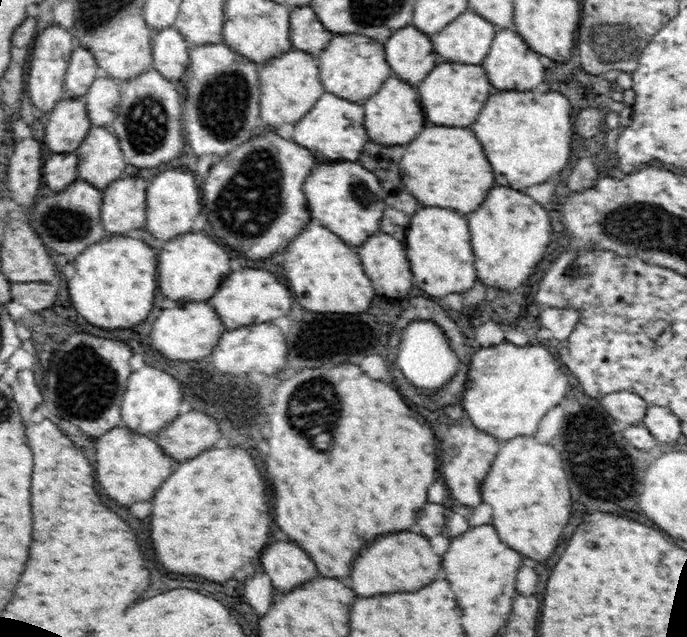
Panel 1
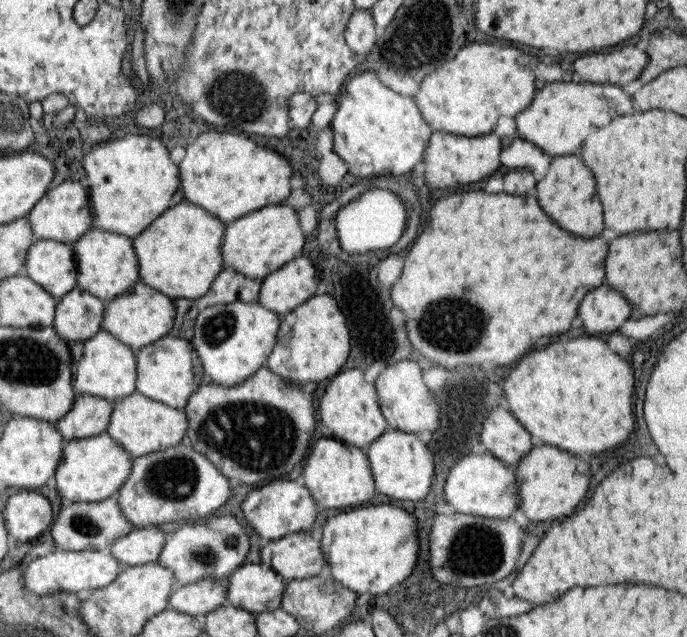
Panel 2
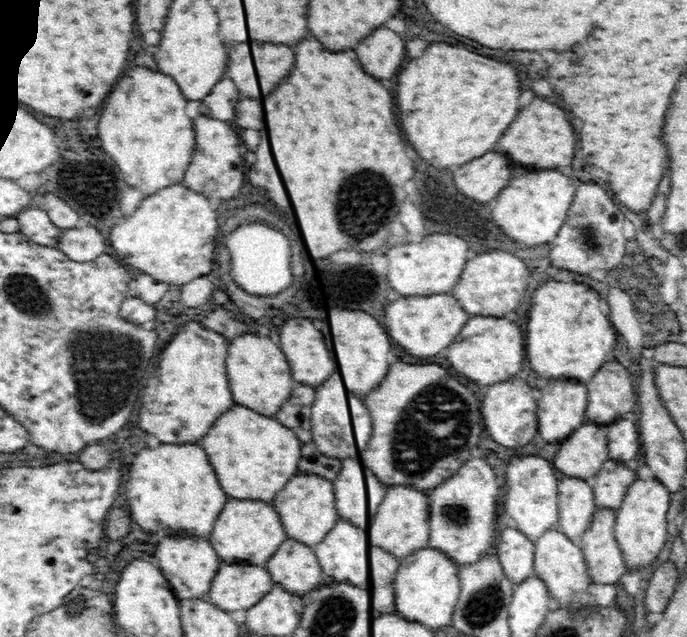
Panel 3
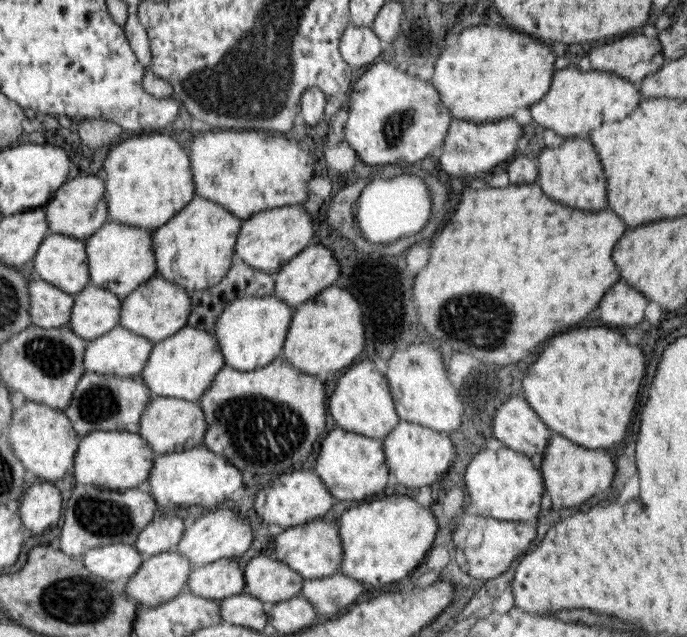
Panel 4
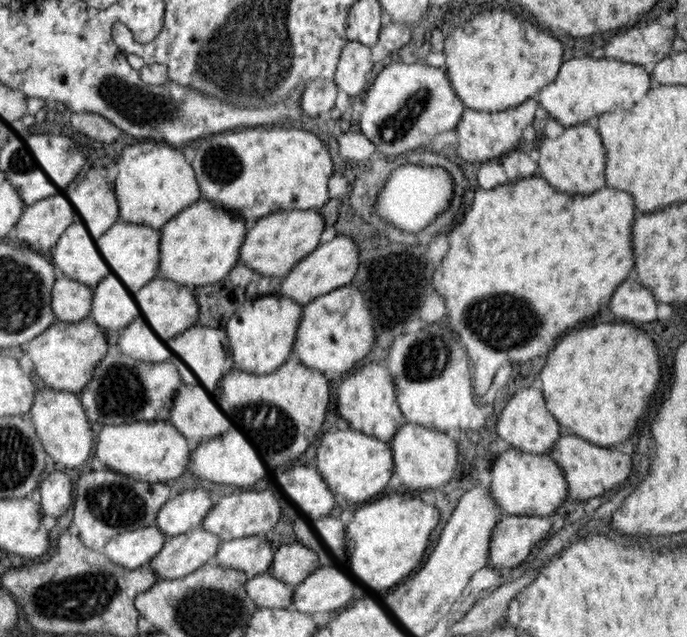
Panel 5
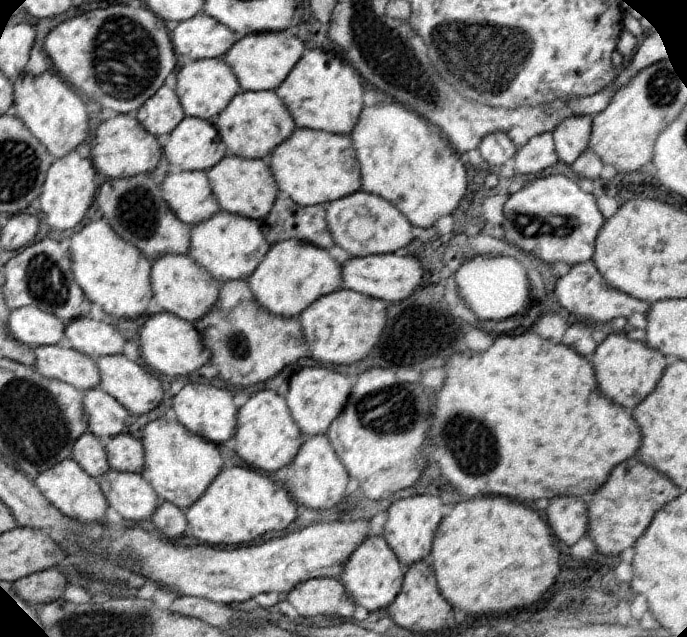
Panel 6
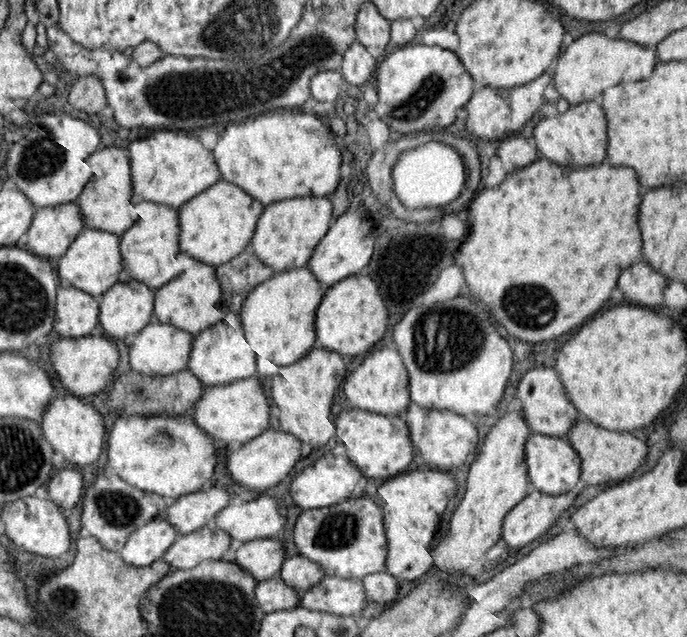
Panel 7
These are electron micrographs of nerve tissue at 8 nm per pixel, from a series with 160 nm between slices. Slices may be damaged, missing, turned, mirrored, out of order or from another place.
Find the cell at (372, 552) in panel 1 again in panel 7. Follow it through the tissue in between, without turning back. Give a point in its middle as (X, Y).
(579, 138)

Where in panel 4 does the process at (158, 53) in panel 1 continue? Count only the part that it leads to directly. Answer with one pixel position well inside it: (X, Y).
(162, 536)

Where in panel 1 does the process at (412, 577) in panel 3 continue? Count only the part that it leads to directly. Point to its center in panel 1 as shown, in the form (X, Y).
(256, 29)

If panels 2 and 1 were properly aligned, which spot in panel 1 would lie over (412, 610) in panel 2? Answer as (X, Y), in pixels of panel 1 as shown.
(44, 314)

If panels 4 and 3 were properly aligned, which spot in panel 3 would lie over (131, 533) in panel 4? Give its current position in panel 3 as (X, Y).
(503, 572)

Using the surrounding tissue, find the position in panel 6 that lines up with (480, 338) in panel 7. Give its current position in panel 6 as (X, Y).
(423, 438)

